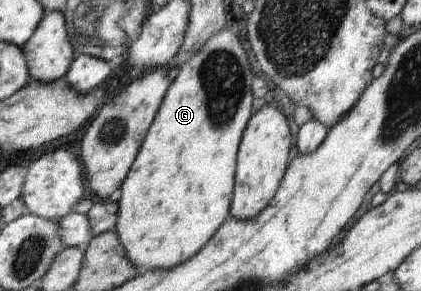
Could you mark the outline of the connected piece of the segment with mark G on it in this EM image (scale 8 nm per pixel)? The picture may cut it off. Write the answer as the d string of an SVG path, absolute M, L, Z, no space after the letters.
M225 27L205 42L205 45L180 68L179 75L170 83L169 89L163 98L163 103L159 107L157 115L137 152L135 161L132 163L127 177L120 185L121 197L118 200L118 218L114 227L119 236L120 244L125 248L126 256L135 267L146 267L151 270L170 270L179 264L185 263L215 235L219 227L230 217L230 205L234 190L234 173L236 170L236 153L238 152L246 125L254 114L252 103L255 97L251 87L254 78L255 75L251 73L247 54L241 45L240 39L235 32L231 32L229 27Z

